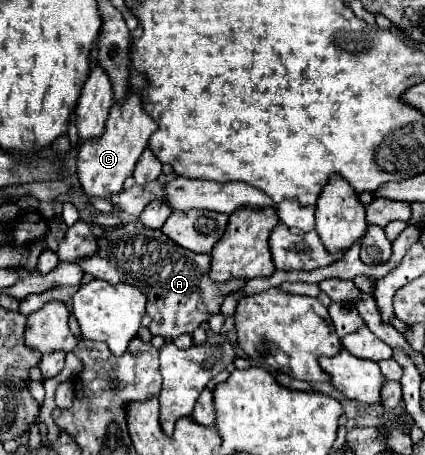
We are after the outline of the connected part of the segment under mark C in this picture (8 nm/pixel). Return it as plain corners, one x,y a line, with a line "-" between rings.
128,90
120,104
110,108
106,128
100,138
90,138
82,142
78,154
78,182
88,196
108,198
112,192
120,192
124,180
134,172
134,166
148,146
148,138
158,128
156,120
142,108
142,98
138,92

